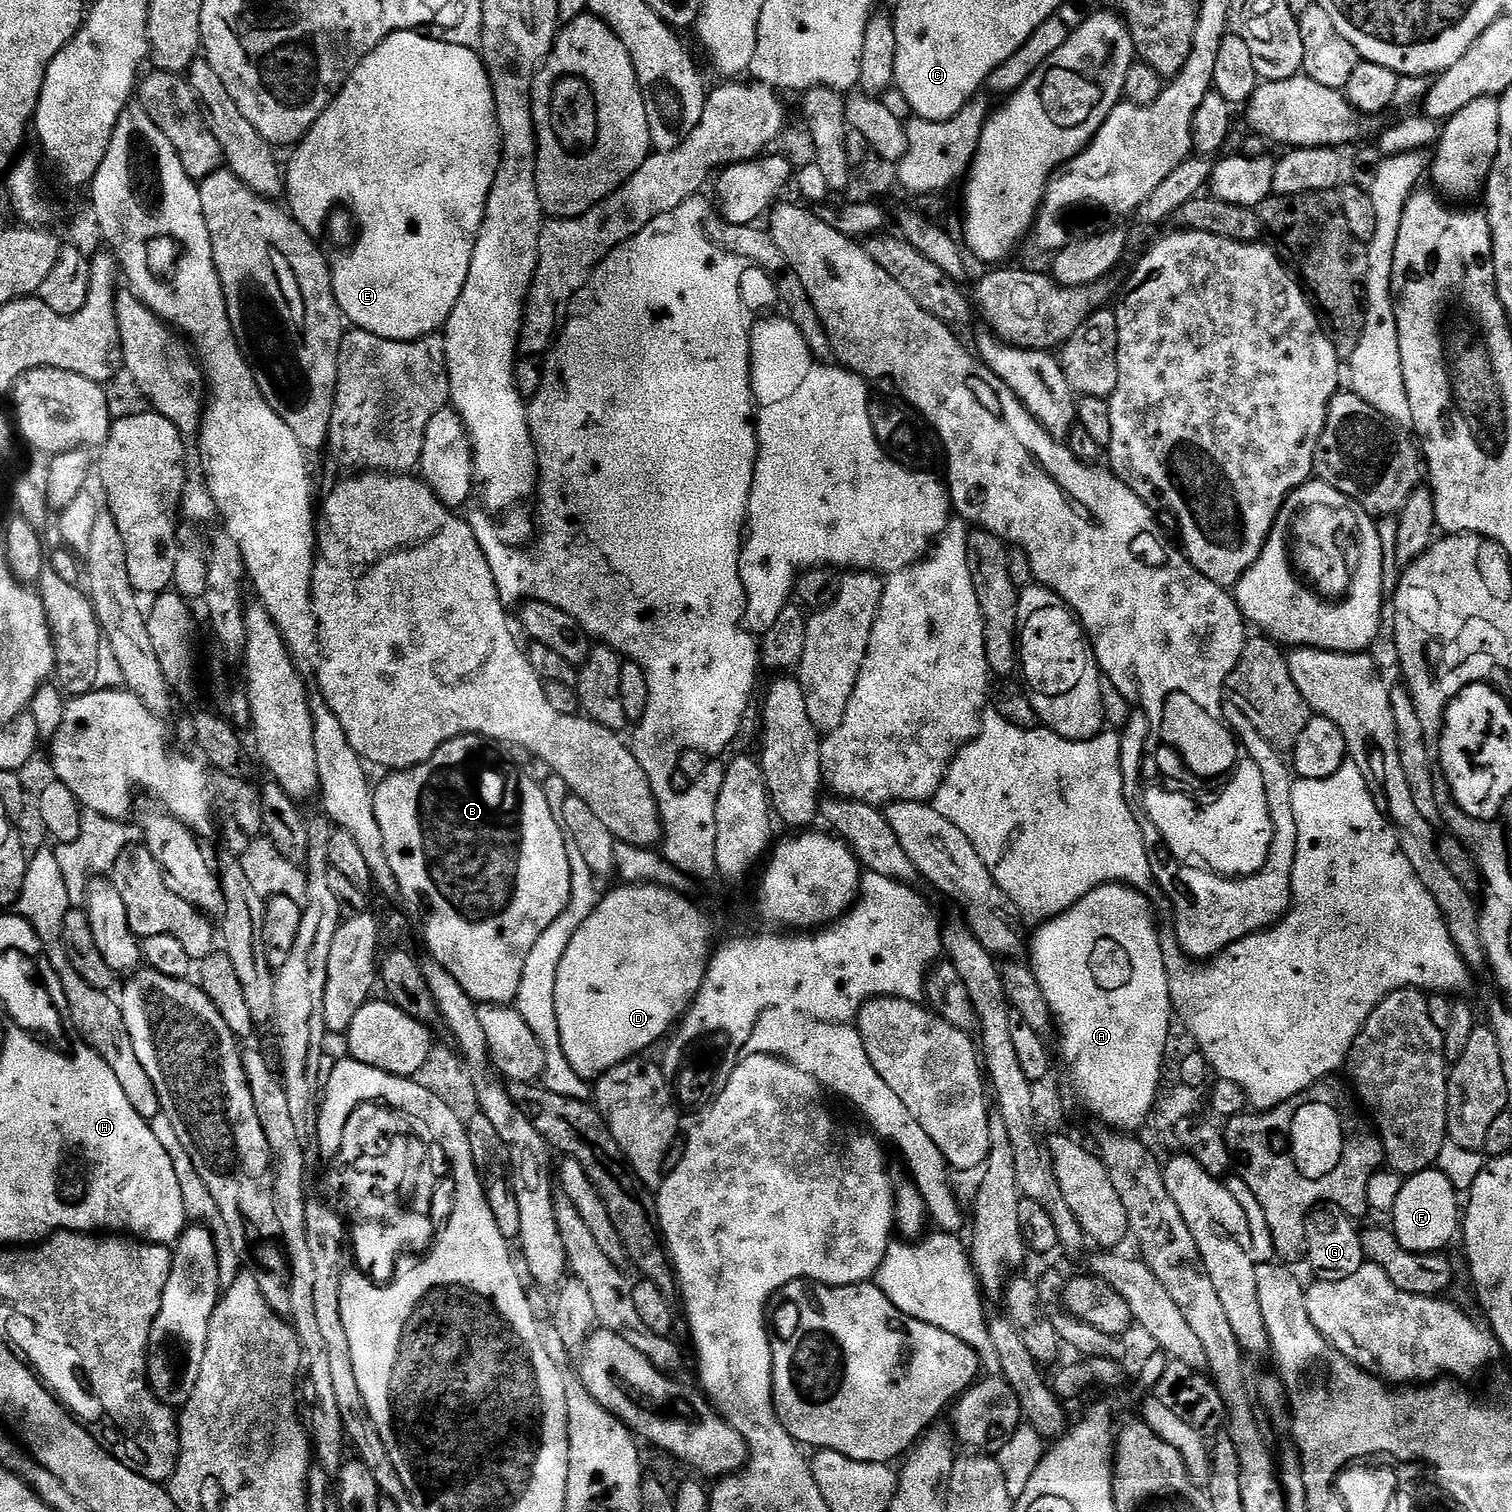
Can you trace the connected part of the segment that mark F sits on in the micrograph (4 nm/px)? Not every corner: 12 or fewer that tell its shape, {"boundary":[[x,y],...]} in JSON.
{"boundary":[[1446,1174],[1401,1183],[1391,1231],[1411,1252],[1440,1254],[1461,1231]]}

